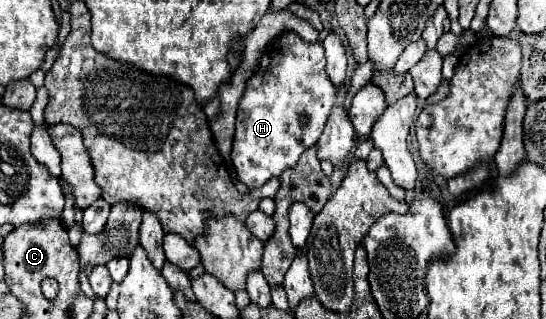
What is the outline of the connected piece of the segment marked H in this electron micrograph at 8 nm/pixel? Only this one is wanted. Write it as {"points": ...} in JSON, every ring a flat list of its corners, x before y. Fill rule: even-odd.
{"points":[[287,30,271,42,259,60,255,74,247,80,239,100,233,136,231,160,239,180,245,182,249,190,257,190,267,180,279,178,283,170,293,168,299,156,319,140,335,104,333,94,335,86,325,74,323,44,319,40,305,42,297,32],[301,114,309,118,307,126,301,126]]}

